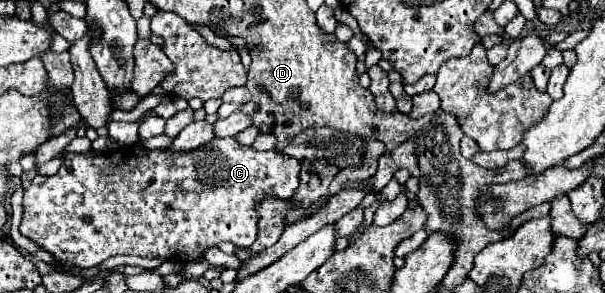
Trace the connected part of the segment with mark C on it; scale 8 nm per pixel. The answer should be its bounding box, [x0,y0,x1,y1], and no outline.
[21,137,301,267]

